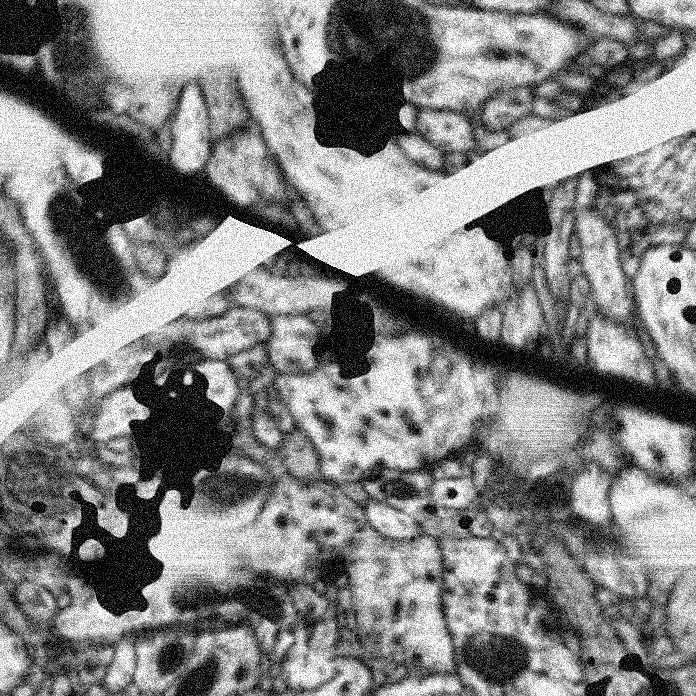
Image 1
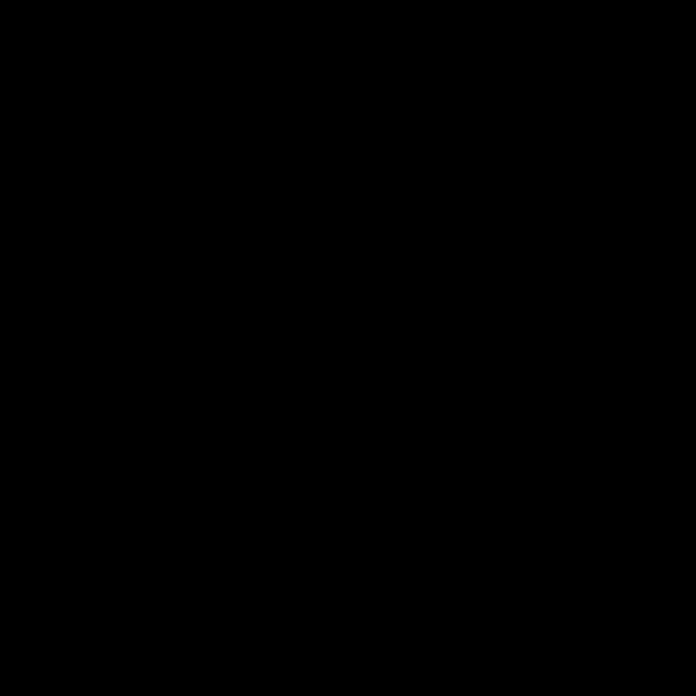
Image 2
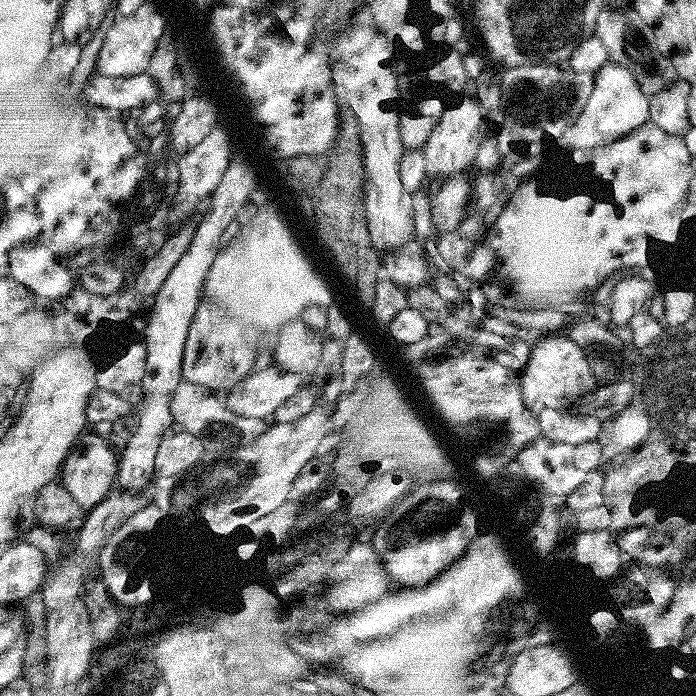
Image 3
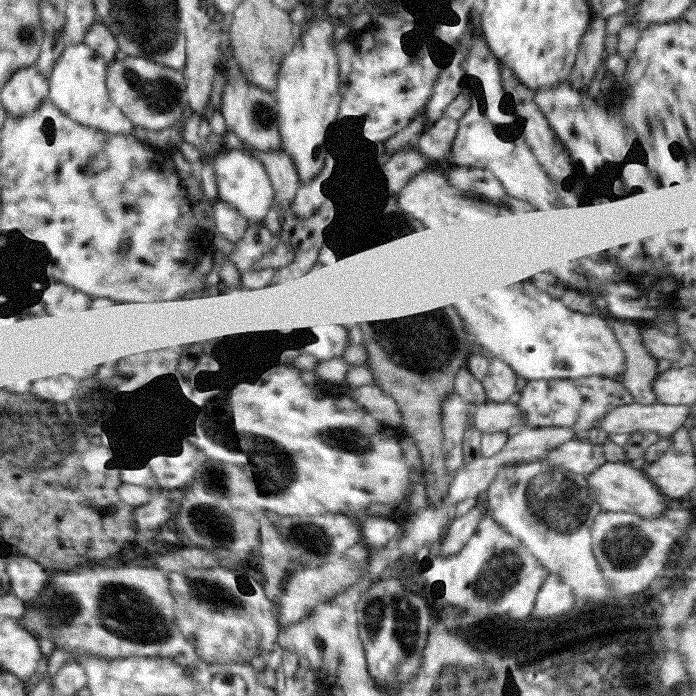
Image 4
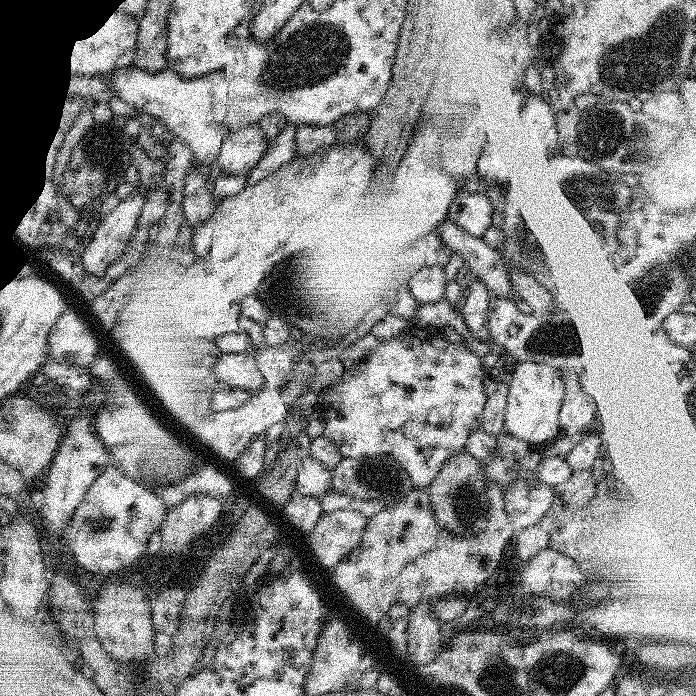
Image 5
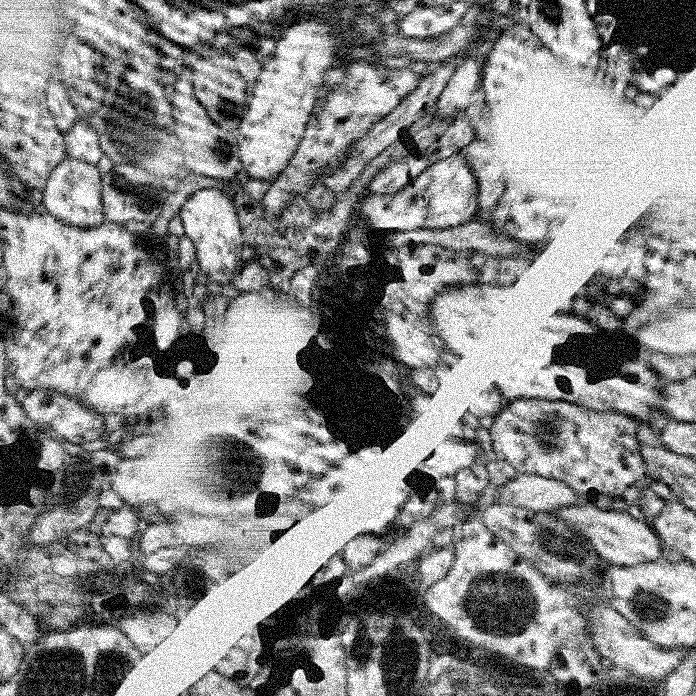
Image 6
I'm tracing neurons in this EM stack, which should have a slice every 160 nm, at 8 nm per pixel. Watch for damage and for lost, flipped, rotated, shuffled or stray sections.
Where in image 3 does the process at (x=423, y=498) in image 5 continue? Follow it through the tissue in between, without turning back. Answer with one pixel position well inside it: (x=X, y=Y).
(x=377, y=636)

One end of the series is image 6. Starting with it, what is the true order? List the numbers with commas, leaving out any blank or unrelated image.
6, 4, 3, 5, 1

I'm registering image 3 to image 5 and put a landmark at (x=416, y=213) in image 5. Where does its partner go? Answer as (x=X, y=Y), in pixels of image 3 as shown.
(x=389, y=244)

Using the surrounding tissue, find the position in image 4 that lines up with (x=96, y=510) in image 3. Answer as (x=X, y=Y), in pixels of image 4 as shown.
(x=670, y=500)

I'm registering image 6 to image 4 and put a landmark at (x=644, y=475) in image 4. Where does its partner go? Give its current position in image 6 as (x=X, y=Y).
(x=657, y=520)

